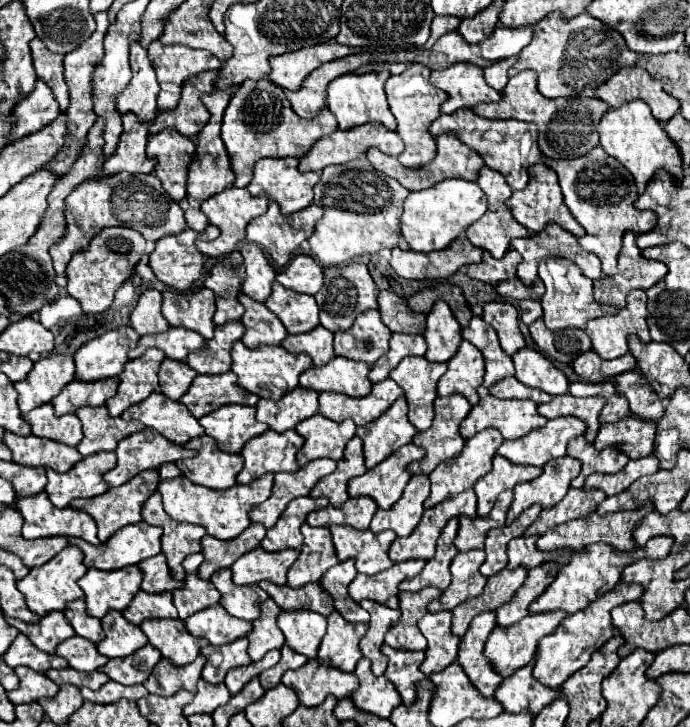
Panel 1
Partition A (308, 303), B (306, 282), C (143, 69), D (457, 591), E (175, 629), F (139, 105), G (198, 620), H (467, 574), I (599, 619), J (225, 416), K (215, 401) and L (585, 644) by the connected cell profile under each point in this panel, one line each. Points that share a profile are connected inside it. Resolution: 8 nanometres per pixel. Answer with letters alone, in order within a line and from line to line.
A
B
C F
D H
E
G
I L
J
K

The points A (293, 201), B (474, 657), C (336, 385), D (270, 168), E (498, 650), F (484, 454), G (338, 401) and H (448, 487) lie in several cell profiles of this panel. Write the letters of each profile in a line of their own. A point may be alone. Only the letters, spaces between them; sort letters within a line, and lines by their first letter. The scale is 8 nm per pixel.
A D
B
C
E
F H
G

